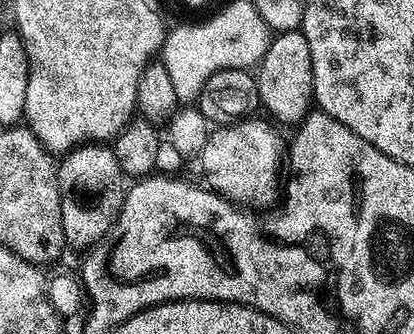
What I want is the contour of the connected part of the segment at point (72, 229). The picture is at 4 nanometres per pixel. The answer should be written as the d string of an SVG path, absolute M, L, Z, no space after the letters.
M87 143L78 146L77 149L71 149L57 162L57 167L60 187L60 223L64 227L66 244L71 250L74 248L85 251L91 245L99 244L118 220L126 198L128 178L123 173L113 148L106 143Z

